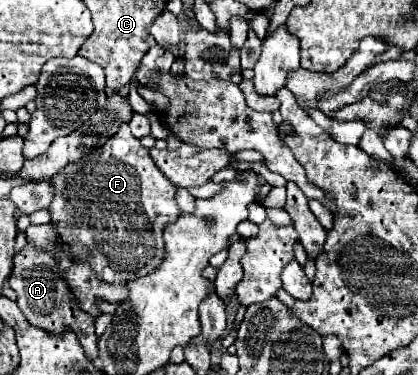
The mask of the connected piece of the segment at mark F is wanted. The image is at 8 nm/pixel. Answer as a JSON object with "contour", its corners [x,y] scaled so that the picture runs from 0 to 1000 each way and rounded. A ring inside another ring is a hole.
{"contour":[[[294,328],[251,387],[232,392],[213,424],[160,440],[122,488],[132,488],[132,541],[117,552],[122,589],[136,589],[141,637],[160,653],[160,664],[122,664],[122,675],[146,691],[141,723],[151,723],[151,744],[160,744],[199,829],[232,845],[237,824],[227,797],[251,797],[261,808],[304,797],[299,755],[333,733],[352,733],[352,723],[366,723],[380,691],[390,691],[390,605],[428,579],[428,547],[419,541],[423,499],[371,445],[356,397],[313,360],[304,328]]]}

